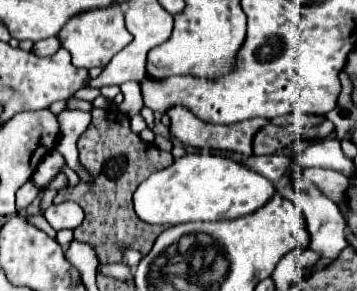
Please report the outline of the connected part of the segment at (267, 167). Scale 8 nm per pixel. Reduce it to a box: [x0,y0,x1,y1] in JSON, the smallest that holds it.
[245,156,289,182]

